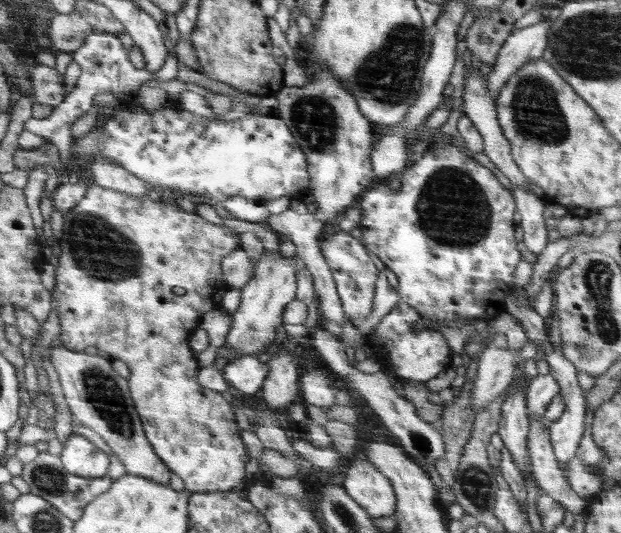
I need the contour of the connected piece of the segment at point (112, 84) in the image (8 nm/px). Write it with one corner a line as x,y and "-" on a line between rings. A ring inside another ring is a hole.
96,31
89,35
82,42
82,46
73,53
73,61
81,67
81,75
73,91
64,98
64,101
47,118
30,118
26,124
26,130
42,136
47,142
57,145
60,159
65,164
65,167
62,169
64,171
68,171
71,154
73,154
72,145
74,144
74,138
70,134
70,128
78,117
82,117
90,109
94,95
111,93
118,100
130,99
130,97
137,95
137,91
142,83
149,79
156,81
175,79
176,73
178,73
178,66
182,65
175,54
169,52
168,57
166,57
158,71
138,70
130,63
128,51
124,49
124,45
122,45
120,38
116,34

